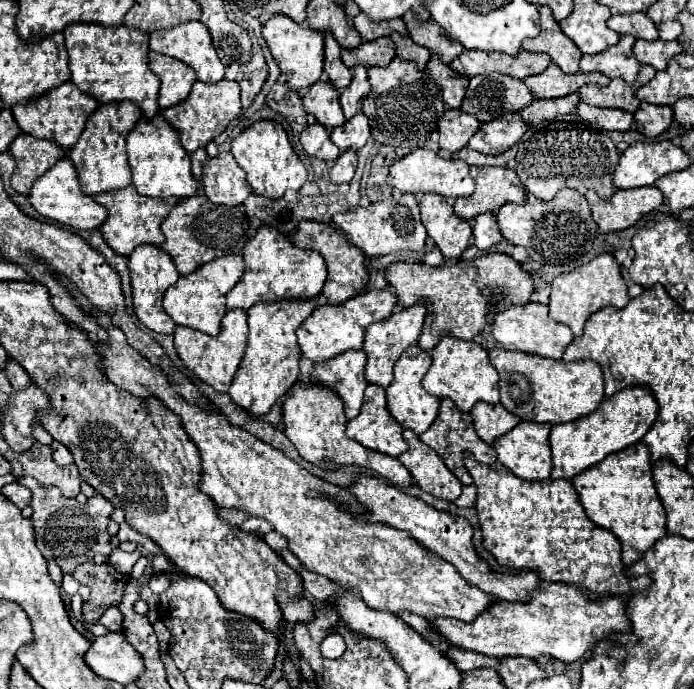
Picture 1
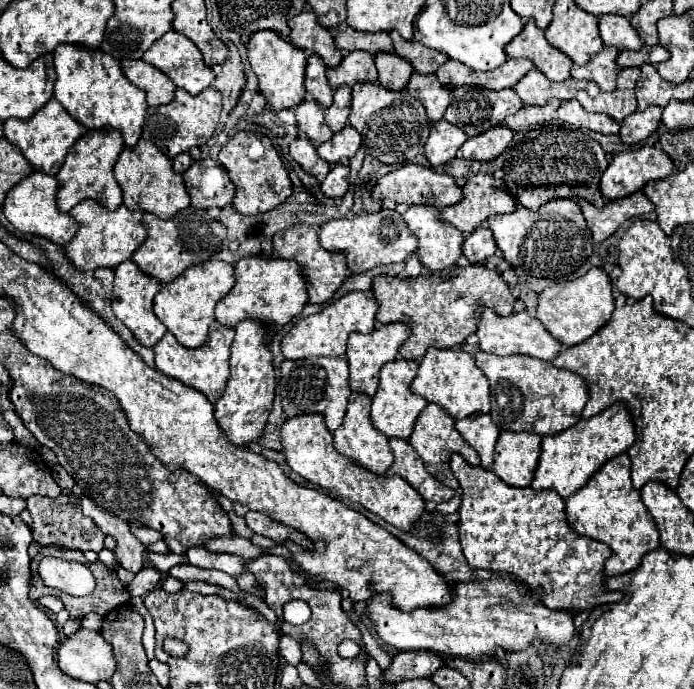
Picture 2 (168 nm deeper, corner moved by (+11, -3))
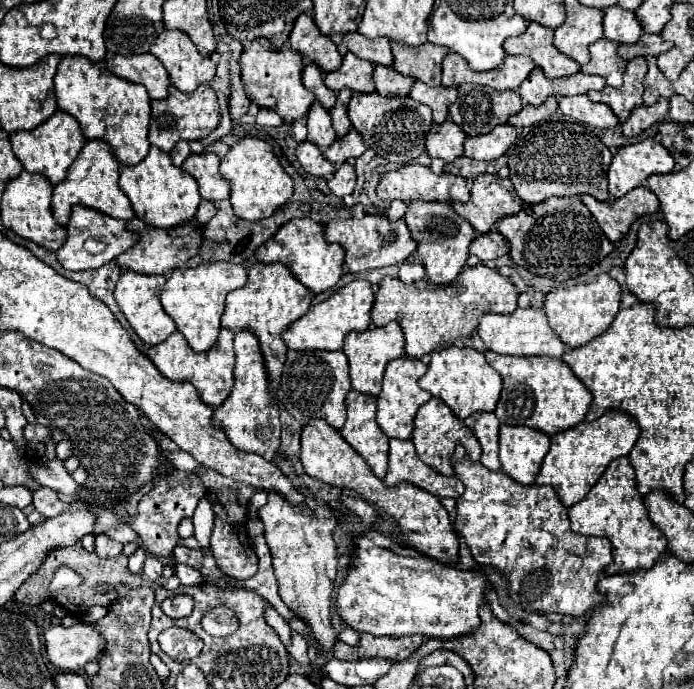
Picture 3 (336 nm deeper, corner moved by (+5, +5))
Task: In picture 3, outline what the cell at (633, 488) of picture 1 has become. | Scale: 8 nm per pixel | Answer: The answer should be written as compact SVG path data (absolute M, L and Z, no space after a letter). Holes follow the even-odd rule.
M627 456L613 460L591 492L569 508L569 522L571 530L577 534L605 536L611 542L613 562L605 568L605 574L625 574L637 568L651 568L667 546L667 540L647 516L643 496L637 492L635 472Z

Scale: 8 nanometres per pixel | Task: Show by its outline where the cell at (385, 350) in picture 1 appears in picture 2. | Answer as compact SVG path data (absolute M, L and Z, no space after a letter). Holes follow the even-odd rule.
M391 322L391 324L377 324L373 332L369 334L351 334L349 342L347 342L347 358L349 358L349 386L355 392L363 392L367 396L375 396L377 386L379 386L379 370L385 362L395 360L399 356L399 348L401 344L409 338L411 330L407 324L401 322Z

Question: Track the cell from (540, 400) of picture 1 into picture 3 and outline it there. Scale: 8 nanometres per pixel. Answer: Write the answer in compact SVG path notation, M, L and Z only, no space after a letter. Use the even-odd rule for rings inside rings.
M485 352L485 358L503 378L503 392L495 408L499 422L511 426L529 426L553 436L585 420L593 396L561 358L499 356L495 352Z

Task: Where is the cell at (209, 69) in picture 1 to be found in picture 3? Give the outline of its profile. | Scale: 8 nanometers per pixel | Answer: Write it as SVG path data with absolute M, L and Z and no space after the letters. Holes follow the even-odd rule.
M163 30L151 46L151 54L165 66L169 82L183 92L193 92L215 76L215 62L201 56L185 32Z

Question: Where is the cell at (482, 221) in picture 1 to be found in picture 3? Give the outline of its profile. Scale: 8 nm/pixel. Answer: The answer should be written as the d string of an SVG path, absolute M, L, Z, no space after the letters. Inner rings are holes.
M491 230L491 232L475 238L469 246L469 254L475 254L481 262L505 256L507 252L509 252L509 242L497 230Z

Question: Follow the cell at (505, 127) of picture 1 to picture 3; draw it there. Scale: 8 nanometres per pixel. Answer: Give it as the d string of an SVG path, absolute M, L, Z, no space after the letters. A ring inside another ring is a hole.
M503 124L503 126L495 126L489 134L483 136L473 136L465 140L465 156L473 158L473 160L497 160L501 158L507 148L515 142L517 132L513 126Z

